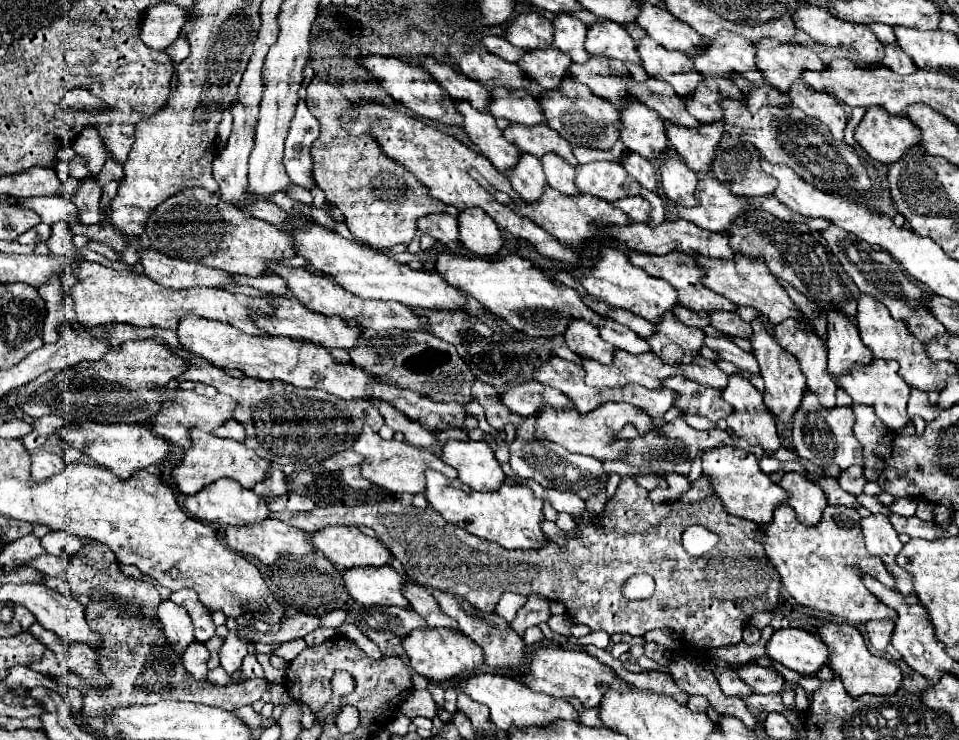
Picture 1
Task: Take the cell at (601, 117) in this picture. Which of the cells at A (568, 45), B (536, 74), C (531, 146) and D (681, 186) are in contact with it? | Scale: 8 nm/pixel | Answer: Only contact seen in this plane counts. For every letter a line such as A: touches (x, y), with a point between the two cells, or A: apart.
A: apart
B: touches (558, 85)
C: touches (558, 133)
D: apart

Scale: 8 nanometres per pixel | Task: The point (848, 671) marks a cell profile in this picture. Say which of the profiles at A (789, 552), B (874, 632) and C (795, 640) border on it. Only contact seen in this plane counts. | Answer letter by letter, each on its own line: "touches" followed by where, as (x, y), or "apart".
A: touches (852, 623)
B: touches (870, 646)
C: touches (822, 642)

